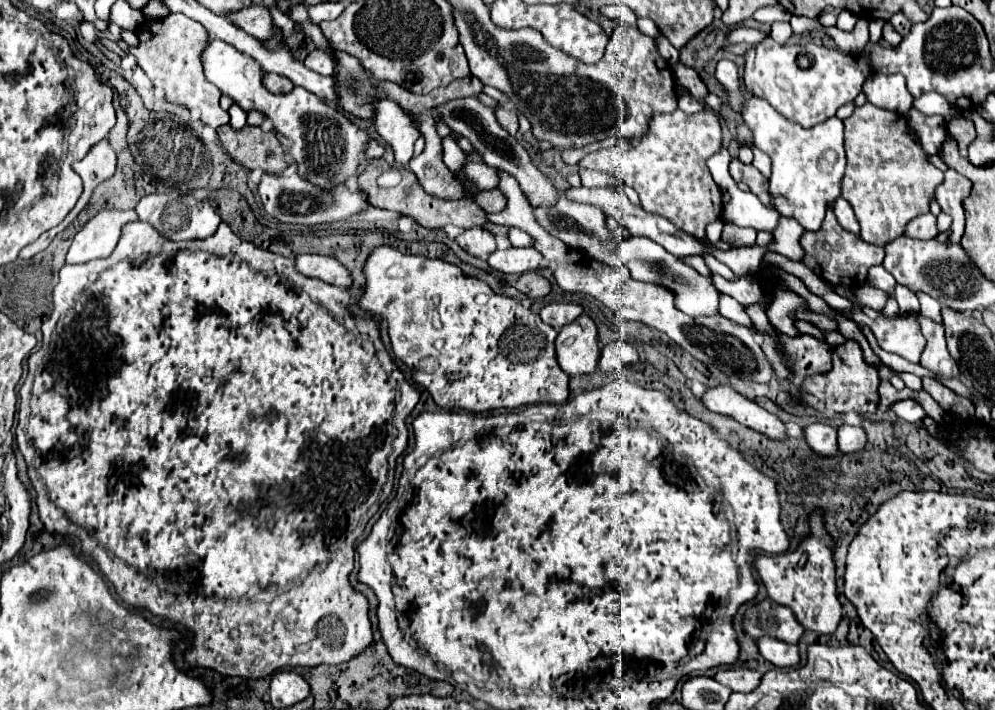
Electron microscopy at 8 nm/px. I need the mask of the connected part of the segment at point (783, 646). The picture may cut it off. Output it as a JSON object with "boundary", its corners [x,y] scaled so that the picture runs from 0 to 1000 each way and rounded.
{"boundary":[[[765,897],[763,917],[779,939],[797,939],[803,934],[803,911],[777,897]]]}

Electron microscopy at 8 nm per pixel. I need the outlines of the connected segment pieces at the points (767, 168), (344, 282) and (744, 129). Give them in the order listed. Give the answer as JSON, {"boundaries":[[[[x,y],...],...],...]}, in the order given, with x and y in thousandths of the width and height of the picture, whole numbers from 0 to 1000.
{"boundaries":[[[[757,207],[757,218],[759,218],[757,232],[765,241],[767,249],[773,249],[773,246],[775,246],[775,224],[773,224],[773,218],[769,218],[769,215],[767,215],[765,210],[761,210],[761,207]]],[[[301,359],[301,362],[296,362],[296,373],[305,387],[323,393],[331,401],[337,401],[337,404],[353,404],[355,401],[353,382],[347,373],[343,373],[337,362]]],[[[743,173],[743,176],[741,176],[739,199],[743,201],[743,207],[757,207],[757,187],[753,185],[751,173]]]]}

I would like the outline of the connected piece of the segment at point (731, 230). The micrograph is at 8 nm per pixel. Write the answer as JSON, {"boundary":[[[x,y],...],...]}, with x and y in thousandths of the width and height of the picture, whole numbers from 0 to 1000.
{"boundary":[[[729,320],[727,323],[727,337],[735,339],[737,345],[759,345],[759,323],[745,323],[745,320]]]}

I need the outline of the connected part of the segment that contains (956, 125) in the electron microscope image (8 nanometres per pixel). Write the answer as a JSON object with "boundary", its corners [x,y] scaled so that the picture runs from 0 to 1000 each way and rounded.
{"boundary":[[[956,165],[954,173],[952,173],[952,182],[958,187],[958,196],[962,199],[966,215],[970,213],[972,215],[972,207],[974,201],[980,196],[980,179],[978,179],[978,170],[976,168],[968,168],[968,165]]]}

